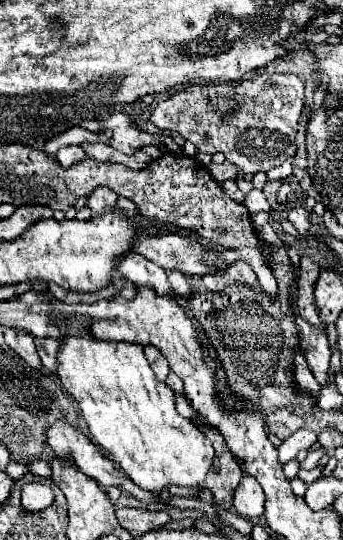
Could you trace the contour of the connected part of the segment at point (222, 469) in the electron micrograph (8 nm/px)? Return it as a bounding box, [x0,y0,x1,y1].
[201,428,243,510]

